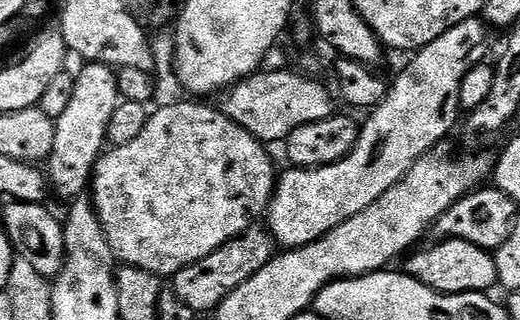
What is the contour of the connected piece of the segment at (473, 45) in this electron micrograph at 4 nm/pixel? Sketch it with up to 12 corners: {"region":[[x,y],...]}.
{"region":[[481,18],[409,56],[335,163],[277,176],[268,230],[303,247],[380,201],[460,116]]}

